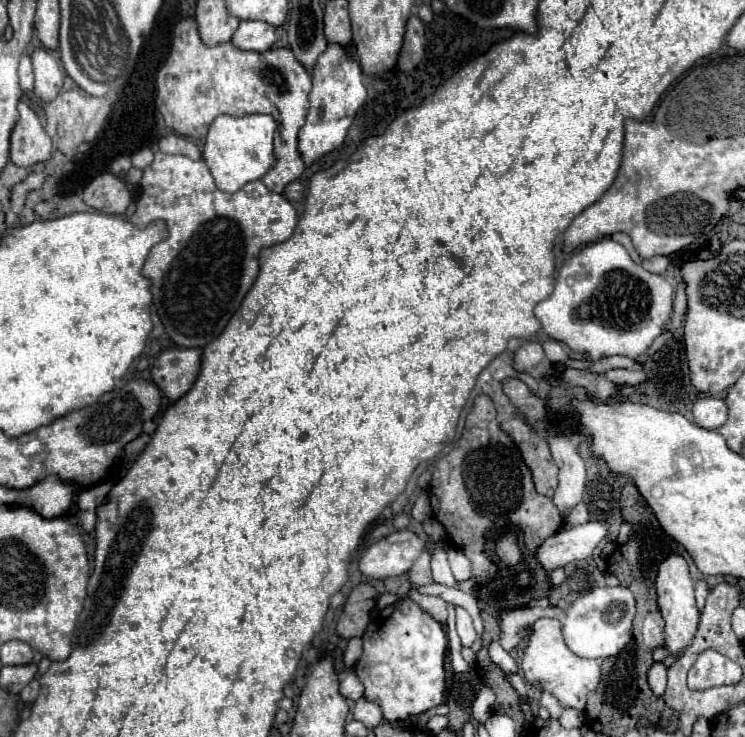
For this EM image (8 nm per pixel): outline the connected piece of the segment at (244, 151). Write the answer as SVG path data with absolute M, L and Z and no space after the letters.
M248 114L248 116L218 116L206 136L202 154L210 168L216 186L224 192L236 192L244 184L262 178L274 164L274 132L276 120L270 114Z

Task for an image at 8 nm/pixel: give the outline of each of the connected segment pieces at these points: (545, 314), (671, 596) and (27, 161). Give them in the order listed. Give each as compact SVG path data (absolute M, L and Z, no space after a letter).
M602 238L594 244L584 246L576 252L558 272L554 292L536 306L536 318L542 322L542 328L552 338L568 344L578 354L588 354L590 360L600 360L604 356L622 354L628 358L638 358L644 354L654 338L662 332L672 314L674 288L660 274L650 274L640 264L634 264L624 246L612 238Z
M672 554L670 558L666 558L660 568L658 568L658 578L656 578L656 592L658 592L658 610L664 618L664 638L666 638L666 650L670 656L678 656L694 638L696 628L698 628L698 620L700 620L700 612L696 608L696 600L694 600L694 584L688 572L688 564L684 558L680 558L678 554Z
M24 102L18 104L20 120L10 136L10 160L16 166L34 166L52 154L52 140L44 132L36 112Z

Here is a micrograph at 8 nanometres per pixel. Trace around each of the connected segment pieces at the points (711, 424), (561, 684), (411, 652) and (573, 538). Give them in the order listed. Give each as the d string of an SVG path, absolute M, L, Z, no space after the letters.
M704 396L694 404L692 414L694 414L694 420L696 420L698 426L708 428L708 430L716 430L726 422L728 406L722 398Z
M540 618L540 620L536 620L532 630L530 630L520 668L522 668L524 680L530 686L550 692L554 698L558 698L562 708L584 710L588 692L598 688L600 662L598 660L580 658L572 650L568 650L568 646L564 644L560 628L562 628L560 622L554 620L554 618Z
M410 598L378 612L368 624L364 636L364 652L354 672L364 684L364 696L382 708L388 720L406 720L442 704L444 694L444 654L448 646L446 628L424 612Z
M586 522L570 530L560 530L538 548L536 560L546 572L552 572L574 560L590 558L598 544L602 544L602 538L606 538L606 532L608 530L600 522Z

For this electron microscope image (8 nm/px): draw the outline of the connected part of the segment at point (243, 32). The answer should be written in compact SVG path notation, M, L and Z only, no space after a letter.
M242 20L230 42L240 50L264 52L274 44L274 40L276 40L274 26L258 20Z

